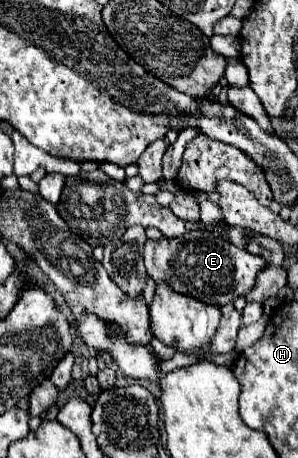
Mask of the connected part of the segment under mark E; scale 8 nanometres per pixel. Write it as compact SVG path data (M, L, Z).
M189 230L177 238L147 240L143 256L147 274L155 282L165 282L179 294L203 300L205 304L215 304L219 308L233 302L237 296L247 294L249 288L253 288L255 274L267 266L263 258L257 258L243 248L235 248L205 230Z

